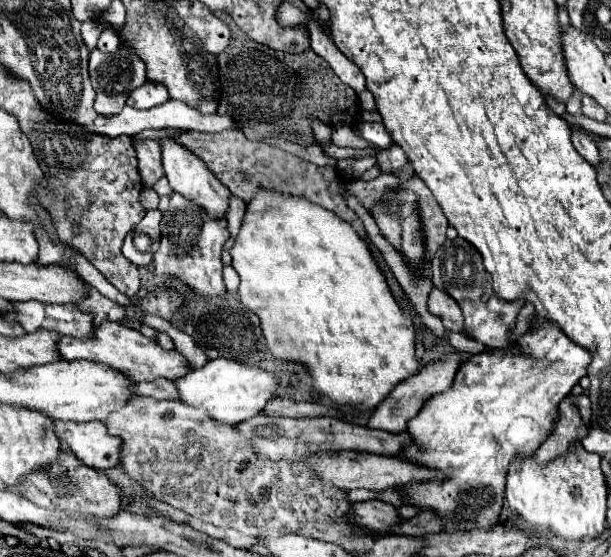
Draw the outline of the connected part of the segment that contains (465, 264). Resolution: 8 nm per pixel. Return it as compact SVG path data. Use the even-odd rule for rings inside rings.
M457 237L453 241L447 239L439 247L439 251L433 255L433 261L431 261L431 281L435 287L443 289L445 293L451 293L451 297L459 303L465 317L465 331L471 333L475 341L491 349L507 347L507 337L515 327L515 319L523 299L507 303L507 301L501 301L491 291L491 275L483 267L481 253L469 241Z

